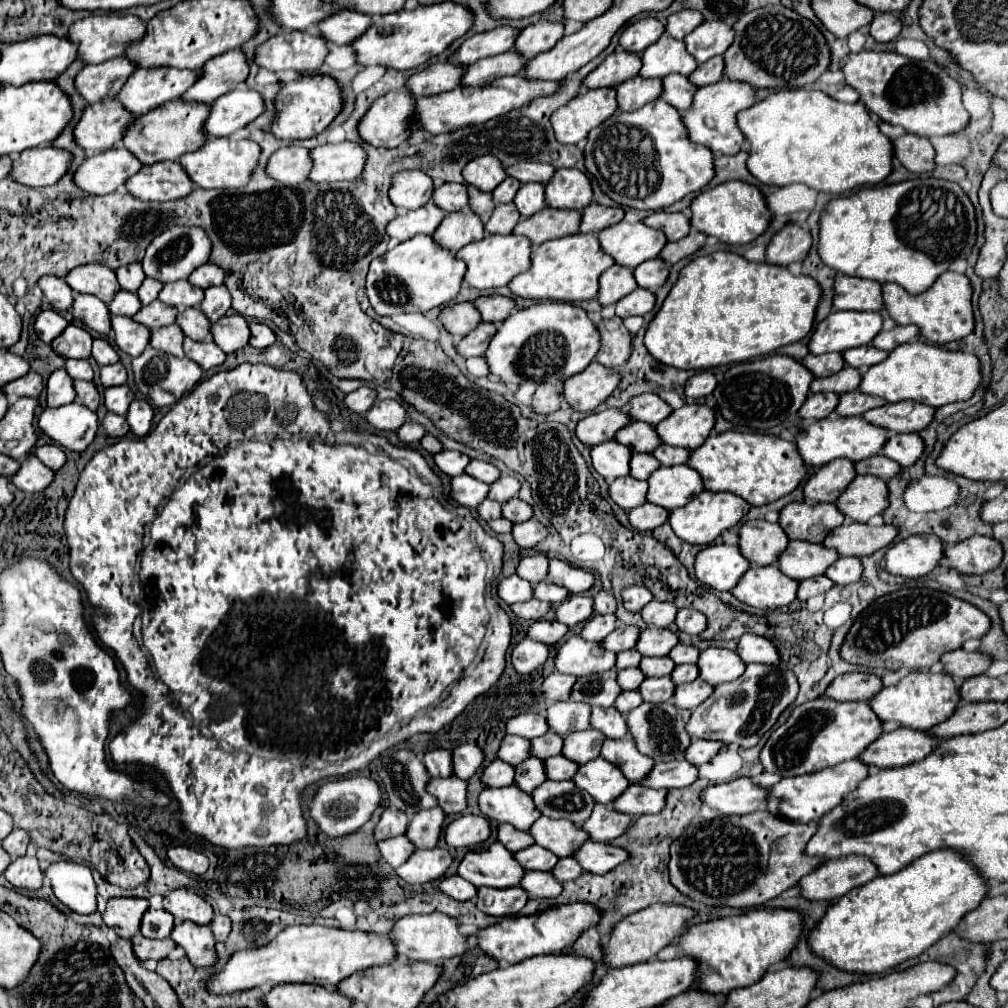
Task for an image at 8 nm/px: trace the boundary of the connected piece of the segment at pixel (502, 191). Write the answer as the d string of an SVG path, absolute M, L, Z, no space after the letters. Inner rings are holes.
M506 178L496 190L492 190L494 204L510 204L514 200L518 188L520 188L520 182L512 182L512 178Z

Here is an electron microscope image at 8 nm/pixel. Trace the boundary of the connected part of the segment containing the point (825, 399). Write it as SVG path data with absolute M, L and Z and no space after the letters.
M832 392L810 394L804 406L798 410L798 416L804 420L822 420L836 408L836 402L838 402L838 396Z

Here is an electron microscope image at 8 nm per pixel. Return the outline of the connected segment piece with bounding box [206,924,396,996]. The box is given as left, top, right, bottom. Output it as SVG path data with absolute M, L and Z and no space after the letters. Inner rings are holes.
M318 924L288 926L272 942L268 942L268 944L260 946L260 948L234 952L230 956L230 960L226 962L224 970L218 972L218 974L212 974L206 980L206 990L210 994L224 996L224 994L232 994L232 992L260 988L266 982L270 982L270 984L316 984L316 986L324 986L324 988L334 988L336 982L348 978L356 970L366 970L372 964L392 962L394 956L396 954L394 954L392 942L388 938L382 940L378 934L366 934L366 932L358 932L358 930L350 932L350 930L340 930L340 928L324 928L324 926L318 926Z

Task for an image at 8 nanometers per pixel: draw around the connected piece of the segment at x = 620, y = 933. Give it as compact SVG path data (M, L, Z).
M648 906L648 910L640 910L640 912L634 912L630 916L622 918L620 922L614 924L610 938L602 944L604 964L608 968L616 970L616 968L646 962L648 958L656 956L664 946L676 942L680 938L680 934L684 932L686 922L694 914L696 912L692 908L684 908L684 906Z

